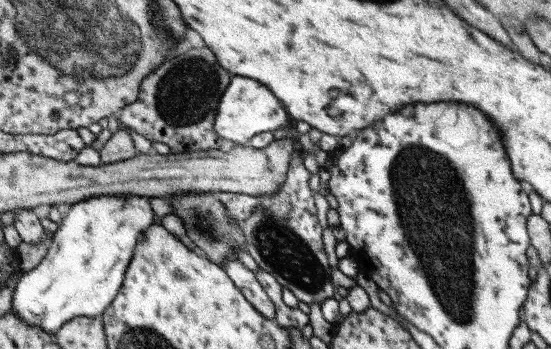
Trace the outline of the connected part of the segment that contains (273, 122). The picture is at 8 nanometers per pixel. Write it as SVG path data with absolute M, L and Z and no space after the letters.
M233 76L217 104L213 130L221 140L231 140L237 142L239 146L247 146L247 142L253 136L259 136L259 132L273 132L279 126L287 126L289 122L291 122L289 114L285 112L281 102L273 96L273 92L269 92L263 84L255 80Z

